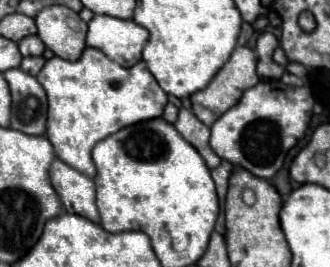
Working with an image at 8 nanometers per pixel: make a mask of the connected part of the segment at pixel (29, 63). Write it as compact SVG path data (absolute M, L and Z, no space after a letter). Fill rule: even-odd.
M40 56L40 58L24 58L22 60L22 64L20 64L20 68L24 70L24 72L28 72L28 74L32 74L32 76L36 76L40 70L42 70L42 66L44 66L44 58Z

